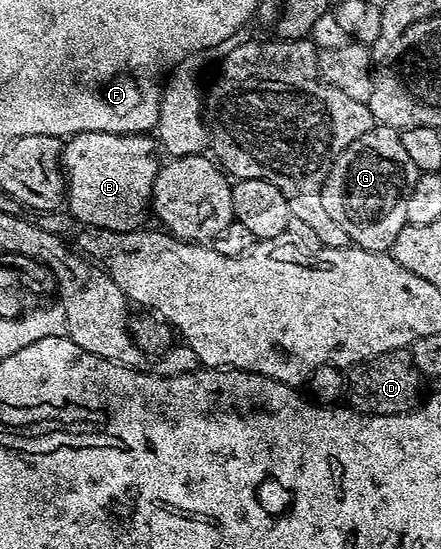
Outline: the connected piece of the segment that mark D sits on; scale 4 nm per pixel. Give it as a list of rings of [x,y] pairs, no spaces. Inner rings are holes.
[[[393,349],[349,366],[345,379],[345,400],[349,408],[358,413],[408,413],[411,409],[419,408],[424,397],[422,373],[416,363],[412,363],[409,351],[401,349]]]

